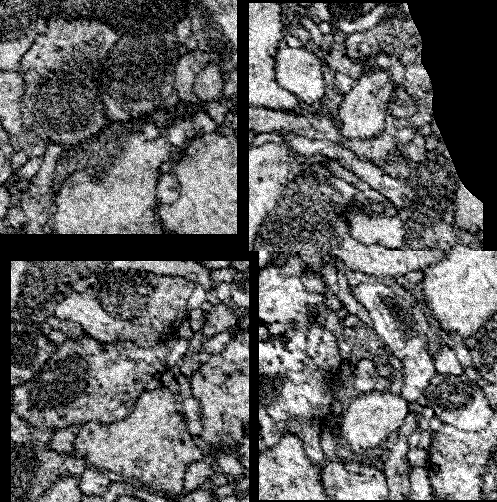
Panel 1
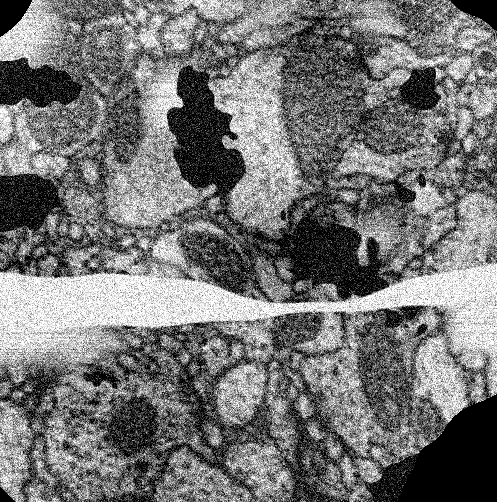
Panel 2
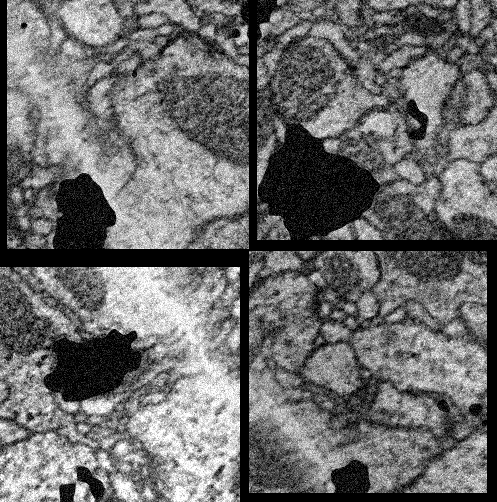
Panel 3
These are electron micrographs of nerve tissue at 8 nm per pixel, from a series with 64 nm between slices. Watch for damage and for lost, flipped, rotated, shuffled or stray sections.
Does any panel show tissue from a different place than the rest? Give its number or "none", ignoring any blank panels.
none

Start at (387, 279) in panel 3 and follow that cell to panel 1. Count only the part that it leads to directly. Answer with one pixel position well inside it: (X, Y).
(478, 476)

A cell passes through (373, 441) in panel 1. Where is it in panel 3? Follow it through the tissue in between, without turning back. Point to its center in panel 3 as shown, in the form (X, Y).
(336, 367)

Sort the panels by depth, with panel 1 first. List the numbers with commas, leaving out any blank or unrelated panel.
1, 2, 3

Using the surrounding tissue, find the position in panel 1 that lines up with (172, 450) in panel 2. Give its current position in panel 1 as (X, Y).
(286, 429)

